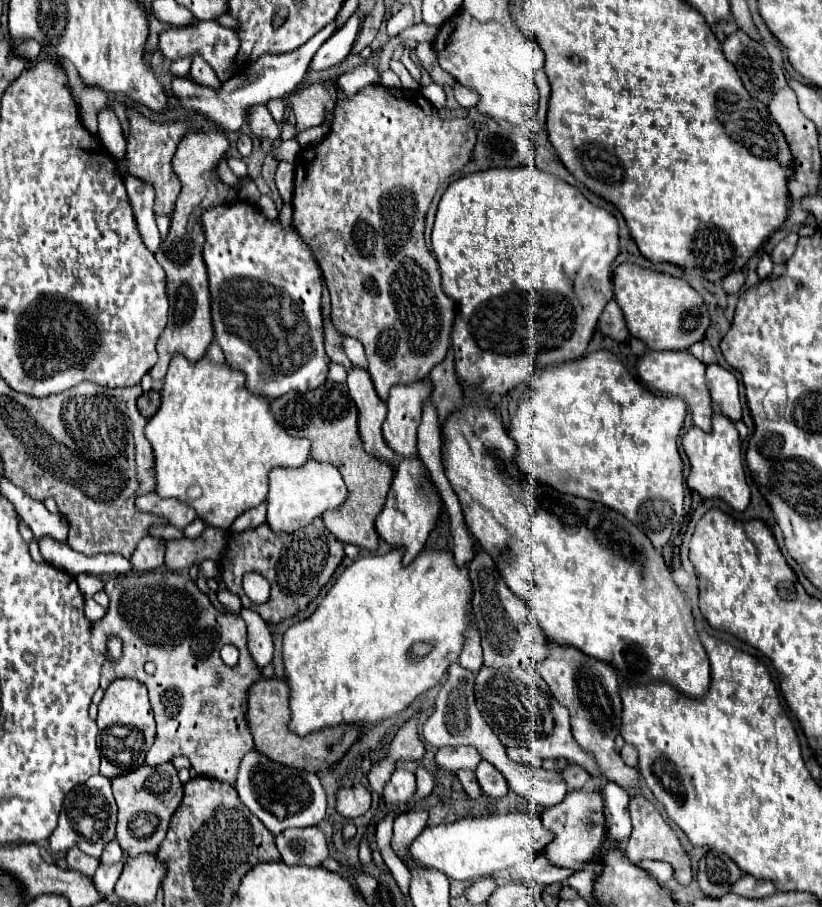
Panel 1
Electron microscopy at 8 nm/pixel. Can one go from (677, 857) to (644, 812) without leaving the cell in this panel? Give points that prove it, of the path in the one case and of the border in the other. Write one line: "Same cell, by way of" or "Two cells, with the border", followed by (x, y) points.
Same cell, by way of (669, 848), (651, 835)

